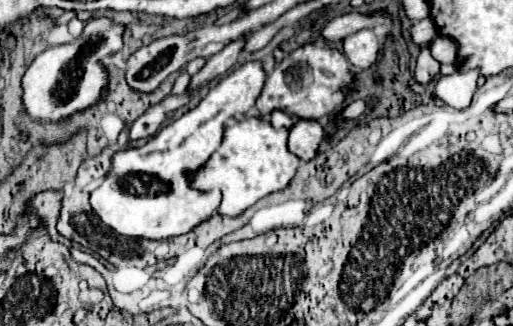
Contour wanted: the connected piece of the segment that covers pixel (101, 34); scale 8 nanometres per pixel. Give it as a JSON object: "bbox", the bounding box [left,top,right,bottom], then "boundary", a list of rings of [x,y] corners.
{"bbox":[22,17,124,121],"boundary":[[[96,17],[84,25],[82,35],[88,37],[84,45],[72,41],[66,45],[48,47],[44,53],[40,53],[28,67],[26,75],[22,77],[24,87],[22,101],[28,115],[42,121],[60,121],[72,115],[74,111],[94,105],[108,83],[108,73],[104,69],[102,59],[122,47],[122,33],[124,33],[122,25],[116,25],[104,17],[102,19]]]}

